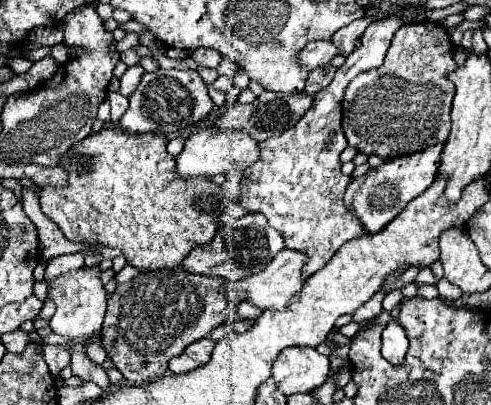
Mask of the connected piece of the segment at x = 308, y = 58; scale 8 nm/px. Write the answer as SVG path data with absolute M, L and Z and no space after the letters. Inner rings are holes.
M312 41L312 43L308 43L308 45L300 51L298 61L300 61L300 65L302 65L304 69L312 71L312 69L316 69L316 67L320 67L320 65L330 63L330 59L332 59L334 55L338 55L338 49L332 45L332 41Z

